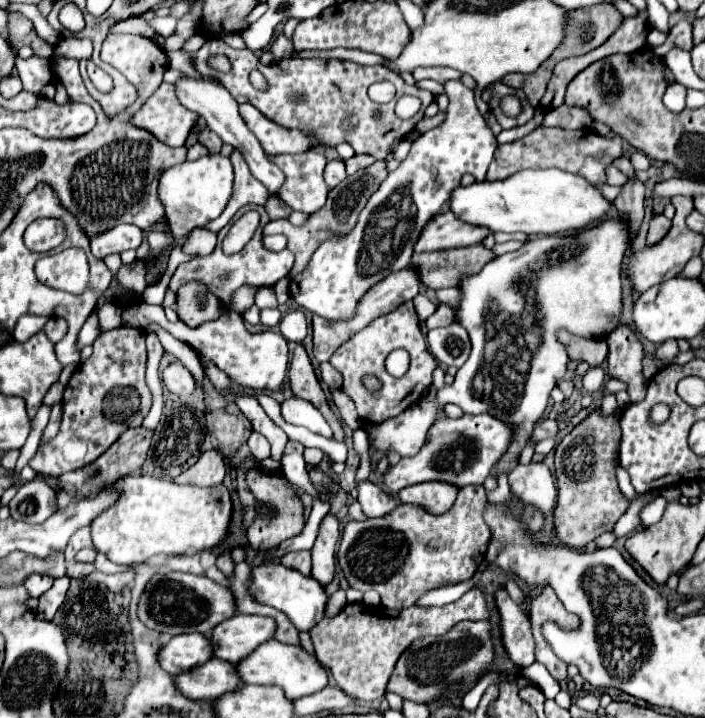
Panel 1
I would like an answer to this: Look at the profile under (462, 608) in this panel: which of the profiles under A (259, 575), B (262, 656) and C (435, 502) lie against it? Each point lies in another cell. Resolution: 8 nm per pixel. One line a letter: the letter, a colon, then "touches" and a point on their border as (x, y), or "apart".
A: touches (316, 623)
B: touches (319, 661)
C: apart

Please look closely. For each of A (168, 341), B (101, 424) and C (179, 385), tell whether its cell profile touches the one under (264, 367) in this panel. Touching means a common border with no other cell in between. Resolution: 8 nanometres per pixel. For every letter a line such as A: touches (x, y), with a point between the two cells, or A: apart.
A: touches (173, 336)
B: touches (135, 327)
C: apart

